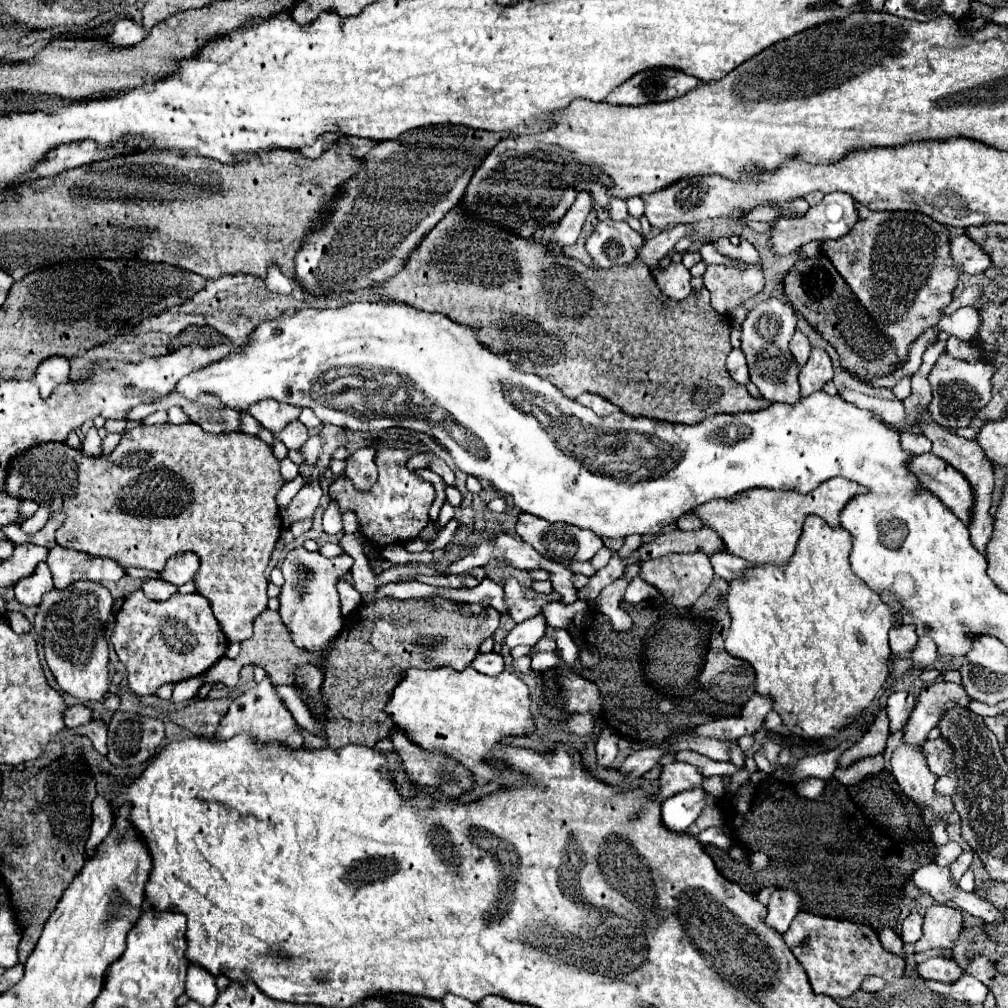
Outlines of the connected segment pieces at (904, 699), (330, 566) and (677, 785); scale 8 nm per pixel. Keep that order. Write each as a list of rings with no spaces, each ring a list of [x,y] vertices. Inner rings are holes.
[[[894,692],[888,696],[886,714],[890,718],[890,734],[902,730],[902,726],[906,724],[914,706],[916,706],[916,700],[908,692]]]
[[[304,546],[290,550],[282,562],[284,586],[278,596],[282,622],[290,630],[294,644],[302,650],[316,654],[318,660],[324,658],[328,644],[332,644],[332,638],[336,638],[342,628],[344,618],[340,614],[336,582],[350,572],[352,564],[354,560],[348,554],[330,560],[324,558],[320,552],[308,552]]]
[[[672,762],[662,768],[660,778],[658,778],[658,790],[654,792],[656,796],[652,796],[652,798],[664,802],[678,792],[702,788],[702,782],[703,776],[700,776],[696,766],[692,766],[688,762]]]

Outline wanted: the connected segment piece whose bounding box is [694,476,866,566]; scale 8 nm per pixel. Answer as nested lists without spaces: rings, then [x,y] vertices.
[[[838,476],[838,478],[826,480],[824,484],[820,484],[816,490],[808,494],[800,494],[794,490],[782,492],[782,490],[756,488],[756,490],[742,492],[732,500],[710,500],[708,504],[702,504],[700,508],[696,508],[694,514],[700,516],[708,528],[720,534],[730,554],[740,556],[752,562],[754,566],[762,566],[762,564],[784,566],[796,552],[796,542],[800,538],[806,516],[810,514],[820,516],[828,526],[838,528],[842,508],[854,496],[864,492],[866,492],[864,486]]]

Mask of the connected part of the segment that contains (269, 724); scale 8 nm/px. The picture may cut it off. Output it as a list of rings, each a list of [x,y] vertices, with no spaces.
[[[264,678],[258,686],[254,686],[252,692],[246,692],[242,696],[238,696],[226,716],[222,718],[218,730],[216,730],[216,740],[228,740],[240,732],[248,732],[252,736],[256,736],[260,742],[282,742],[290,748],[300,748],[304,744],[302,734],[298,732],[298,724],[294,722],[290,710],[286,708],[284,700],[274,692],[274,686],[268,684],[268,678]]]

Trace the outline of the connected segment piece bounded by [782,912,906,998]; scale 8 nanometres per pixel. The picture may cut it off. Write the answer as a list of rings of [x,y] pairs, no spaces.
[[[798,912],[798,916],[792,920],[790,928],[782,934],[784,942],[808,974],[810,986],[816,994],[832,996],[834,998],[834,988],[842,986],[854,986],[860,984],[860,974],[874,974],[886,980],[898,980],[904,976],[904,960],[888,954],[880,940],[876,930],[864,924],[848,922],[848,920],[834,920],[834,918],[820,918],[808,912]]]

